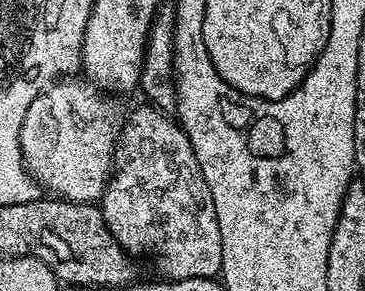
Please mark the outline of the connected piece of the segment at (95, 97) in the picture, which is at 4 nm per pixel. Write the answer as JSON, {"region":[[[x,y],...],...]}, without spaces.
{"region":[[[61,78],[48,85],[44,91],[30,102],[26,118],[20,131],[20,149],[24,155],[24,165],[36,179],[41,189],[49,188],[61,200],[77,200],[79,204],[91,204],[104,195],[104,187],[112,175],[116,141],[120,139],[122,114],[120,108],[96,84],[84,78]]]}

